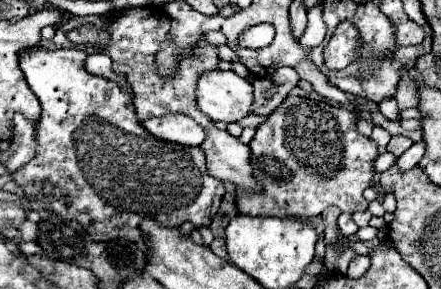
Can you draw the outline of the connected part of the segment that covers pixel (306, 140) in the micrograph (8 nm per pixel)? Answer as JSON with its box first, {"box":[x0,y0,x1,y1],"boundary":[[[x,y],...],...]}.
{"box":[238,97,378,219],"boundary":[[[286,97],[284,103],[266,119],[266,123],[258,127],[250,149],[254,177],[264,187],[264,191],[244,193],[244,197],[238,197],[238,213],[310,219],[320,215],[330,205],[338,205],[344,213],[350,215],[368,207],[362,191],[374,177],[374,159],[378,157],[378,145],[370,137],[362,137],[356,131],[356,115],[348,109],[304,97]]]}

